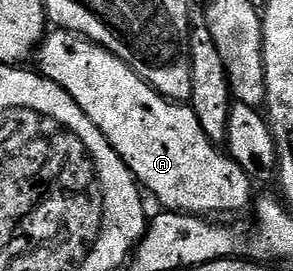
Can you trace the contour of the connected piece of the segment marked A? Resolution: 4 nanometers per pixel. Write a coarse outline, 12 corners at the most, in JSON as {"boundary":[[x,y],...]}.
{"boundary":[[53,30],[71,94],[162,209],[239,212],[254,181],[115,54]]}

